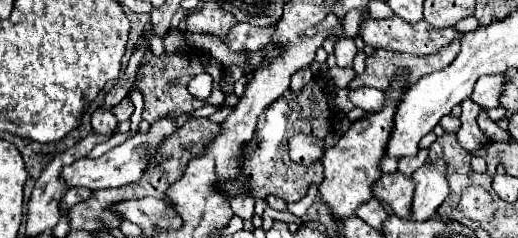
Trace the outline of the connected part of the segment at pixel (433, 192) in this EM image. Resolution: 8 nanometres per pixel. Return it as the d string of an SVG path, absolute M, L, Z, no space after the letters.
M429 160L419 170L413 172L415 182L415 196L413 196L413 220L429 220L431 214L443 204L449 196L449 182L447 182L447 166L443 160Z

